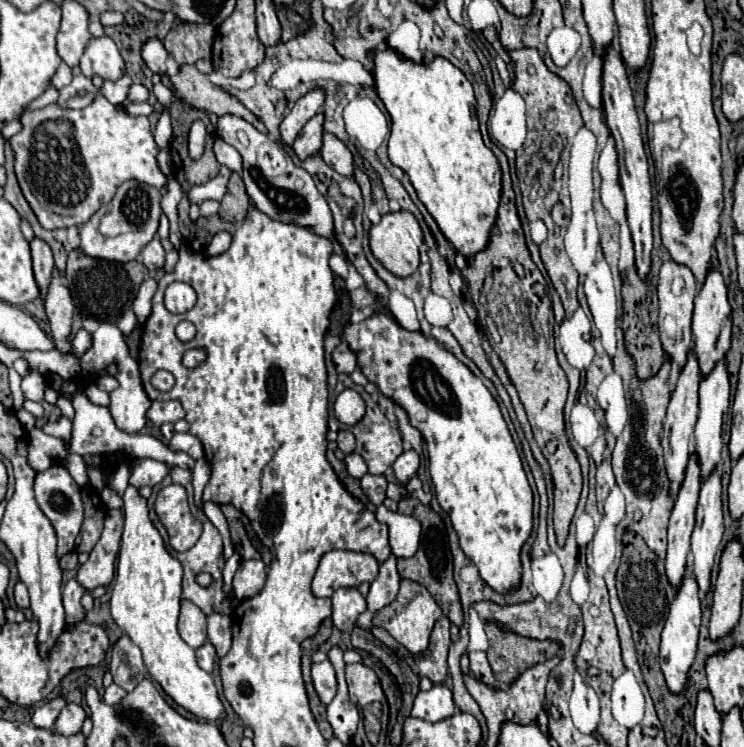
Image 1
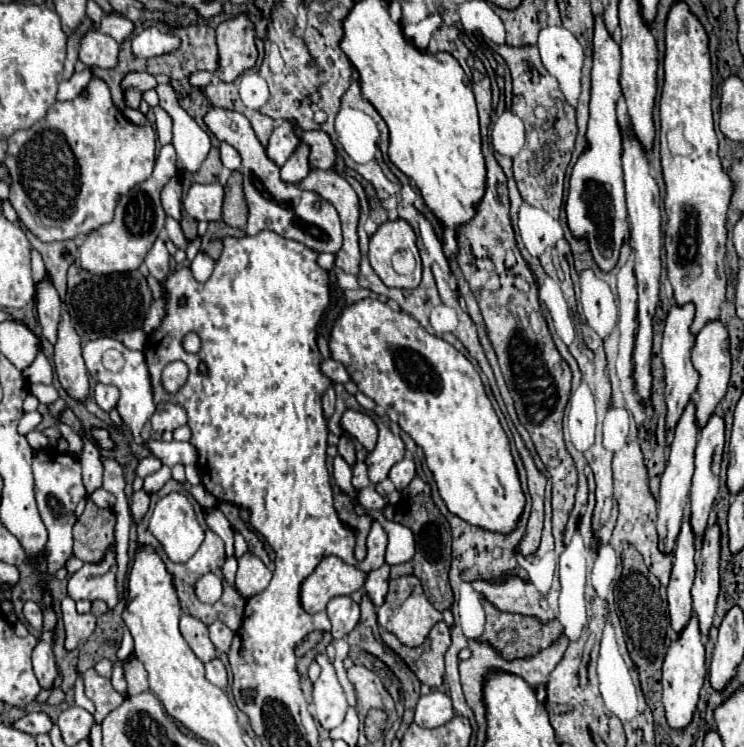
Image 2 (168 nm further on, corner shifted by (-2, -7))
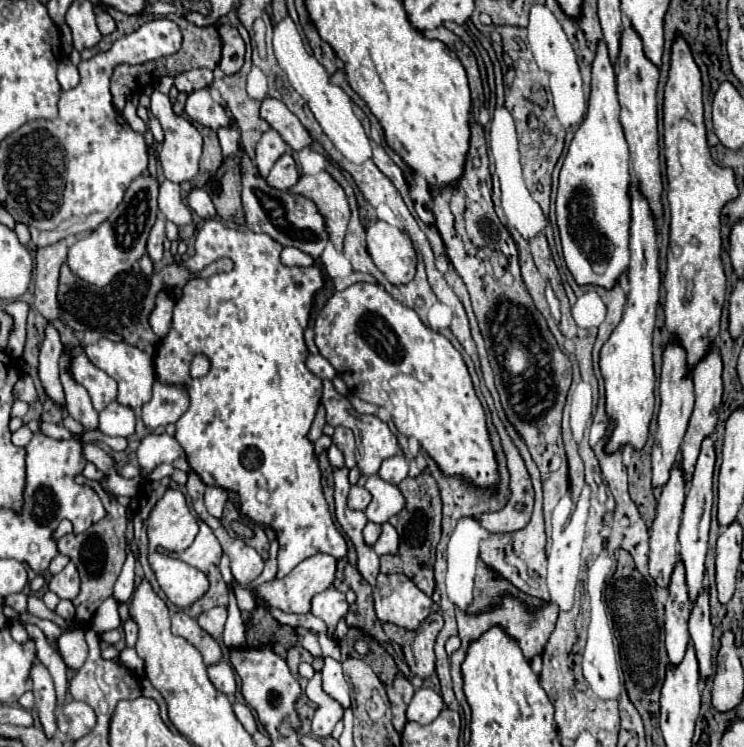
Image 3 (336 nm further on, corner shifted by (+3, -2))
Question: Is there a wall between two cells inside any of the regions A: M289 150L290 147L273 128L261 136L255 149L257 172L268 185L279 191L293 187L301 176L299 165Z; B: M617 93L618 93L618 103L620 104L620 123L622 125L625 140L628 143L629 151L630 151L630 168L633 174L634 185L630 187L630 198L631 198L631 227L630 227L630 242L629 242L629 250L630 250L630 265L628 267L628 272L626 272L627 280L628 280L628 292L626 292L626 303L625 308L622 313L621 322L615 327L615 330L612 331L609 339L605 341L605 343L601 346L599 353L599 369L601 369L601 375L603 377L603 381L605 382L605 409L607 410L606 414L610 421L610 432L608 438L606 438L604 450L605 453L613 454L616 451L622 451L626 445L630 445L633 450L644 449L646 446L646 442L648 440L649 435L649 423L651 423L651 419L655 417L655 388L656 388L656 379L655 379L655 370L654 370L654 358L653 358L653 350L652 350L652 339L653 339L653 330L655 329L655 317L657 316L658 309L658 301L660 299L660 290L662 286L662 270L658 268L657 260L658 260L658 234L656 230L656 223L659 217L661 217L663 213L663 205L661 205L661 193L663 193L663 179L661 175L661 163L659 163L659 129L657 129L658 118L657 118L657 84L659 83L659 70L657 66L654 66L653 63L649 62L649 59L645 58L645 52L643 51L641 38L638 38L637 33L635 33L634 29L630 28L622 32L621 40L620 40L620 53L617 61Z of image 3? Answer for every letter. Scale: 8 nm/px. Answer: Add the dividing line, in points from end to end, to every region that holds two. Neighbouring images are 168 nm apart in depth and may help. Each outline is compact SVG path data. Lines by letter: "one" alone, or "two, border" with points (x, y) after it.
A: two, border (288, 151), (272, 165), (266, 174), (266, 178)
B: two, border (634, 185), (648, 204), (650, 212), (655, 219)

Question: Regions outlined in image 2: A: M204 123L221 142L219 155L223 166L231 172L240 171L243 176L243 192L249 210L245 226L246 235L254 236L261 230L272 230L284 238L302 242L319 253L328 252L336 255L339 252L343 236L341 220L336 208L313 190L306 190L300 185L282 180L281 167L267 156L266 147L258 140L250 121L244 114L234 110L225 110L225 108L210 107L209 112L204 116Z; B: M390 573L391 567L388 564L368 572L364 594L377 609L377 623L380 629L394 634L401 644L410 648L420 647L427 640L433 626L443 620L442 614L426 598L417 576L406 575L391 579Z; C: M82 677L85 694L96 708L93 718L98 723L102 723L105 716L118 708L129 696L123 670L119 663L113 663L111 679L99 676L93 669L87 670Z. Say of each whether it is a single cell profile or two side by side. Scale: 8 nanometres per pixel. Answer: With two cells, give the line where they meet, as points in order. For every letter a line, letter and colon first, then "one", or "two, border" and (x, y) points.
A: two, border (221, 142), (224, 141), (231, 145), (239, 155), (239, 170)
B: two, border (391, 579), (388, 582), (385, 600), (377, 609)
C: two, border (111, 679), (110, 684), (113, 689), (124, 698)

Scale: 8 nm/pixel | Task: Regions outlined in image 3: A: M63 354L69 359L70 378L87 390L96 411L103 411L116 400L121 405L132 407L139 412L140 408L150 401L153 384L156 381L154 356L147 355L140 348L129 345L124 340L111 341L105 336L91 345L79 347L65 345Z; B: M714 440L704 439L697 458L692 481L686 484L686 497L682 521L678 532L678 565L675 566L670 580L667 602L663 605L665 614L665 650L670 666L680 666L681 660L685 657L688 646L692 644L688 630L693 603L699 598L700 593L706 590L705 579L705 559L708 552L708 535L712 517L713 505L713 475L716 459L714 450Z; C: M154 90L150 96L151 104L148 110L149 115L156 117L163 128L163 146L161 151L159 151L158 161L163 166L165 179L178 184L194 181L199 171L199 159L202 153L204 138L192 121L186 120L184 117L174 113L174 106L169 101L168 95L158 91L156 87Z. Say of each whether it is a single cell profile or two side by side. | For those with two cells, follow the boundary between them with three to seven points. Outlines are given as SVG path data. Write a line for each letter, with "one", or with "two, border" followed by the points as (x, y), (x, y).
A: two, border (84, 346), (83, 350), (87, 357), (115, 381), (117, 386), (116, 399)
B: two, border (678, 562), (684, 568), (685, 587), (688, 597), (693, 602)
C: one

